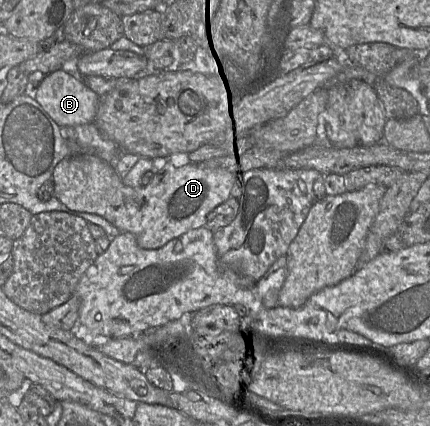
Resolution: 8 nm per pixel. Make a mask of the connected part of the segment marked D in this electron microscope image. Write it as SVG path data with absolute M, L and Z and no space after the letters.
M92 152L72 154L60 161L52 174L54 196L68 209L103 217L120 232L132 233L143 249L159 249L191 229L204 227L207 215L229 198L228 186L232 177L223 169L206 169L193 163L175 167L167 160L146 186L130 187L122 182L113 164L102 160Z

